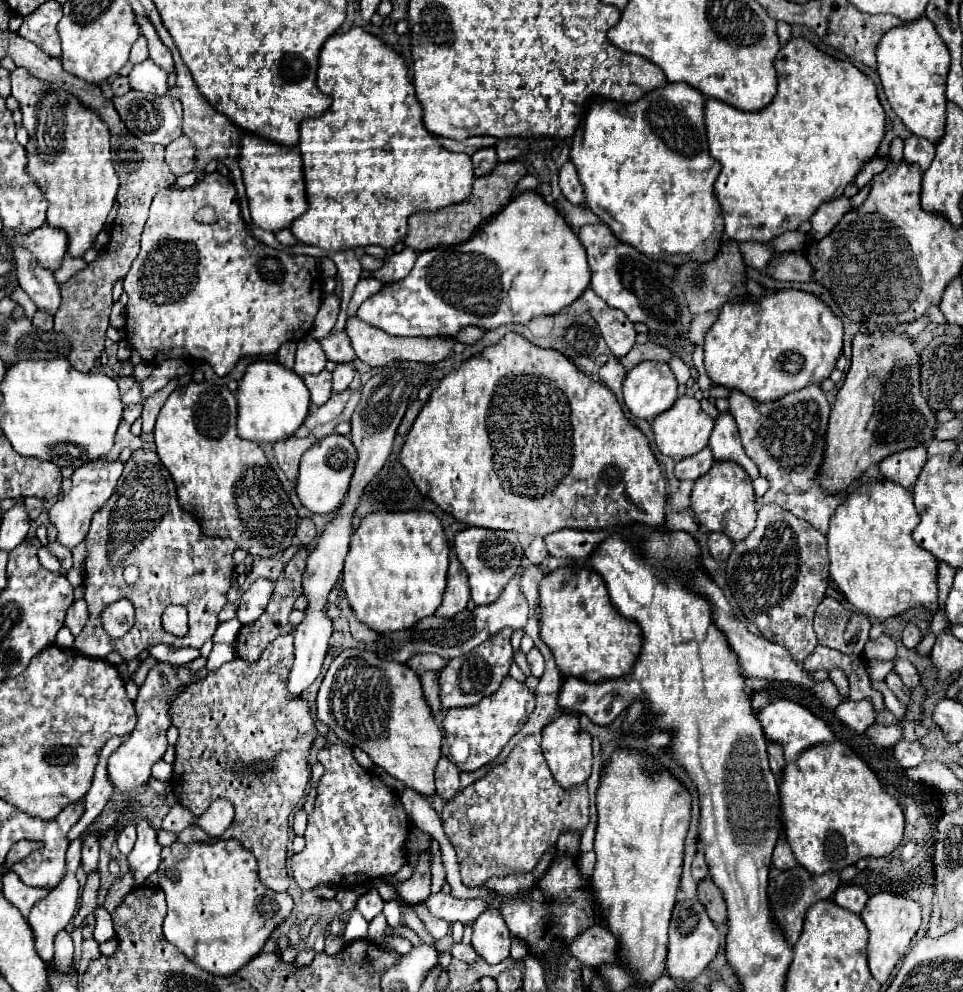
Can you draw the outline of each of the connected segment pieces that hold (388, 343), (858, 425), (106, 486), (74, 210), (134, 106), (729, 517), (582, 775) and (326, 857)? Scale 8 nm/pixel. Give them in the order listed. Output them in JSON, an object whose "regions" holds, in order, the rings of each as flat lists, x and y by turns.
{"regions":[[[358,317,348,319,346,333,352,341,356,357,362,363,370,365,370,367,384,367,384,365,392,363,394,359,416,361,416,363,438,363,438,361,442,361,444,357,448,357,452,353,452,347,456,343,452,337,434,337,434,339,422,339,422,337,402,337,402,339,398,339,398,337,390,337,384,331,378,331,376,327,372,327,368,323,362,323]],[[894,329,878,333,858,333,852,341,850,371,832,405,826,431,826,457,818,483,828,491,850,491,858,483,858,477,862,473,878,465,888,455,932,441,936,427,936,413,930,411,926,399,920,393,920,353,914,349,912,339,906,333,898,333]],[[94,459,82,467,78,467,72,475,72,487,66,495,62,495,50,507,50,521,58,529,58,543,68,549,74,549,80,541,84,541,86,531,90,527,92,515,110,499,120,475,122,475,122,461,108,461,108,459]],[[26,69,10,73,12,97,18,99,22,125,28,131,28,171,46,189,48,225,68,233,68,253,82,257,102,231,114,205,118,177,110,159,108,125,60,85,36,79]],[[128,91,126,95,114,97,112,101,122,121,126,123,128,131,132,135,138,135,138,139,146,143,160,143,166,147,170,141,182,135,182,107,178,99,172,95,158,97,158,95,142,95,142,91]],[[716,461,712,469,694,483,692,489,692,513,694,519,708,531,724,533,734,543,746,539,756,527,756,497,752,479,734,461]],[[560,713,558,719,548,723,542,729,542,751,546,757,546,763,554,775,554,779,562,787,574,787,580,783,586,783,592,771,592,735,584,731,578,723,578,717,572,713]],[[326,743,318,751,326,773,318,785,314,811,304,833,306,847,292,855,292,877,300,889,318,885,356,885,394,875,406,863,408,817,396,793,378,775,362,769,346,743]]]}

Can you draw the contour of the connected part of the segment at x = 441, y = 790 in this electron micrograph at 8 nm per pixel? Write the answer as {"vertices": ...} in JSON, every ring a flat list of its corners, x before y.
{"vertices":[[442,757,438,767,436,767,436,795,442,797,444,803,452,801,454,795,458,793,458,767]]}

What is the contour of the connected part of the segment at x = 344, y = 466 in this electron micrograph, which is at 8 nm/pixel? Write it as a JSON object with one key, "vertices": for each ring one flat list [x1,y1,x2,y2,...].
{"vertices":[[328,435,324,439,316,441,302,455,300,473,296,479,296,495,308,511,328,515,340,507,340,503,348,491,348,485,350,485,350,475,354,473,354,455,356,455,354,445,344,435]]}

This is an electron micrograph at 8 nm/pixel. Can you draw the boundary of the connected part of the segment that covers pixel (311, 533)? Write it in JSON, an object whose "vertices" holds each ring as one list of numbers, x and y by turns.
{"vertices":[[302,519,300,521,300,525,298,525,298,529,296,529,296,537,298,537,298,541,306,547,306,545,312,545,314,543,314,539,316,539,316,527,314,527,314,521,312,519]]}

